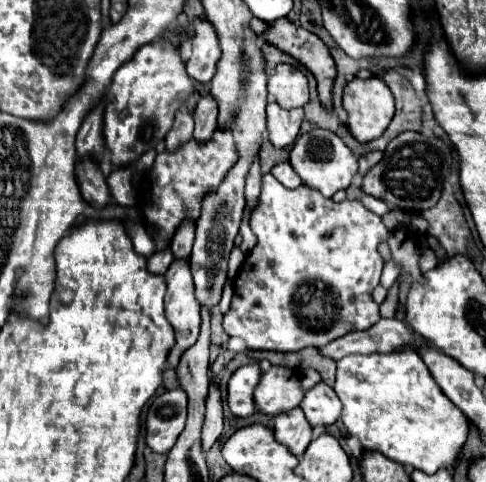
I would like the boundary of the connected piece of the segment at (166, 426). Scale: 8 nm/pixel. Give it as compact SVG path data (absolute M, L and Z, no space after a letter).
M171 389L155 397L147 413L147 445L155 453L169 453L169 449L173 449L177 437L185 429L185 421L187 421L187 395L183 389Z

